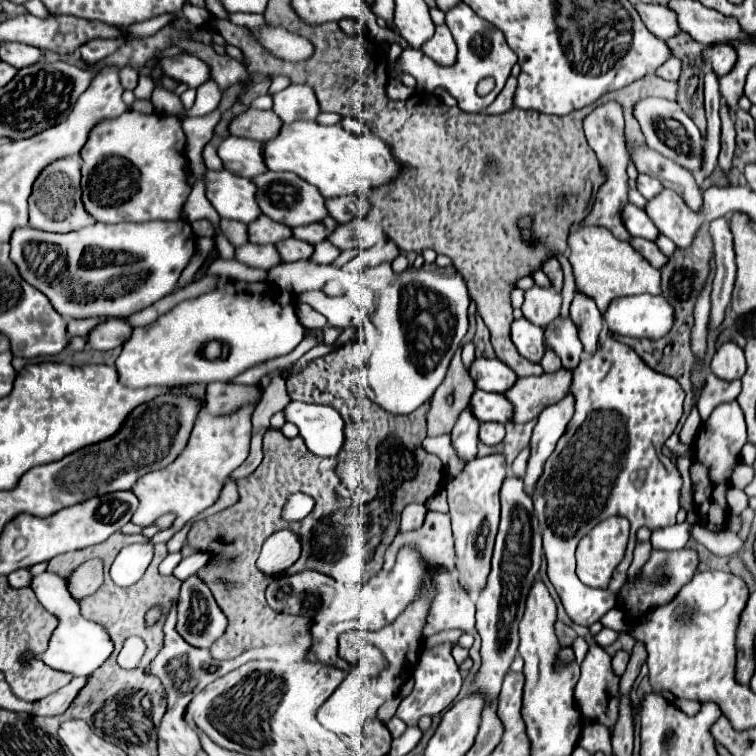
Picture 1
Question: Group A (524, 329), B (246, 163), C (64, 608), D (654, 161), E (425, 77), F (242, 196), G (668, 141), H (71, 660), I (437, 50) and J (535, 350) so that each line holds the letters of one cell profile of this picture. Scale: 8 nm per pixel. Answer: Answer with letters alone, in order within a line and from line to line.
A J
B
C H
D
E
F
G
I

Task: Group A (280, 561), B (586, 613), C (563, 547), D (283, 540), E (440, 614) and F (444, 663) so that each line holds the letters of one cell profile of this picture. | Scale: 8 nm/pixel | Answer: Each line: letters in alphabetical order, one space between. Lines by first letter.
A D
B C
E
F

